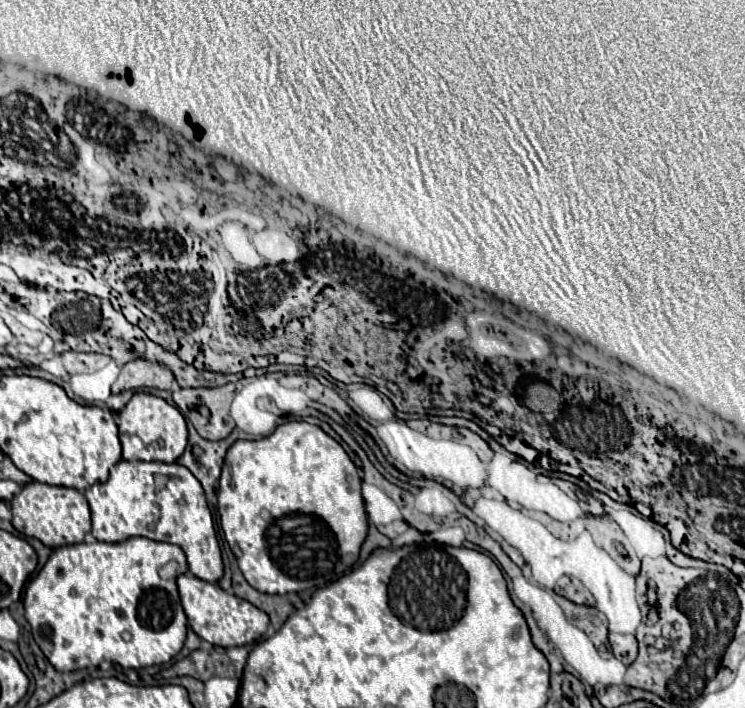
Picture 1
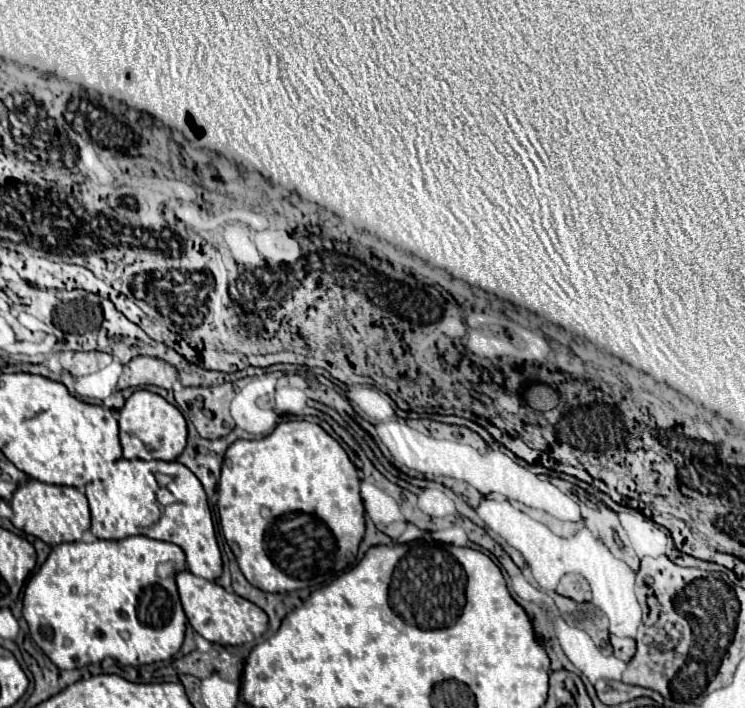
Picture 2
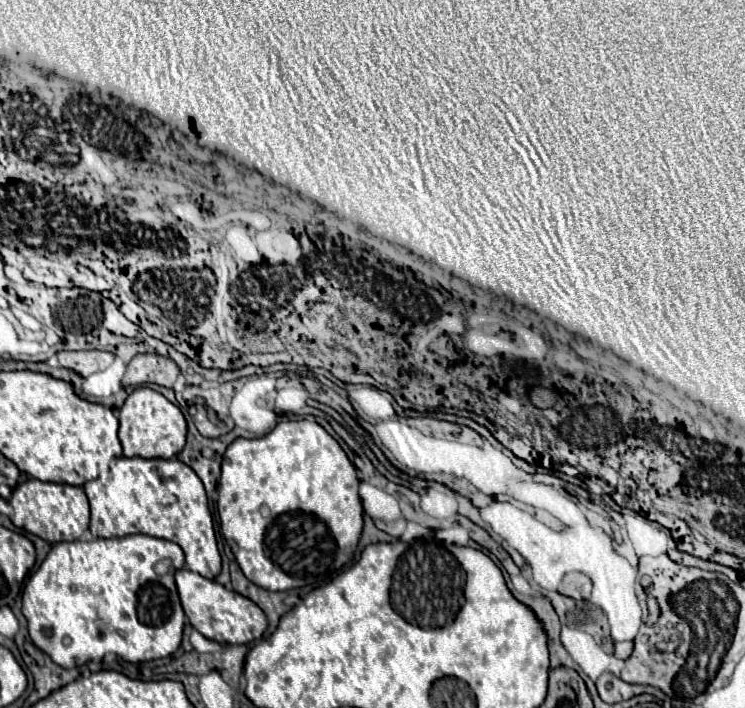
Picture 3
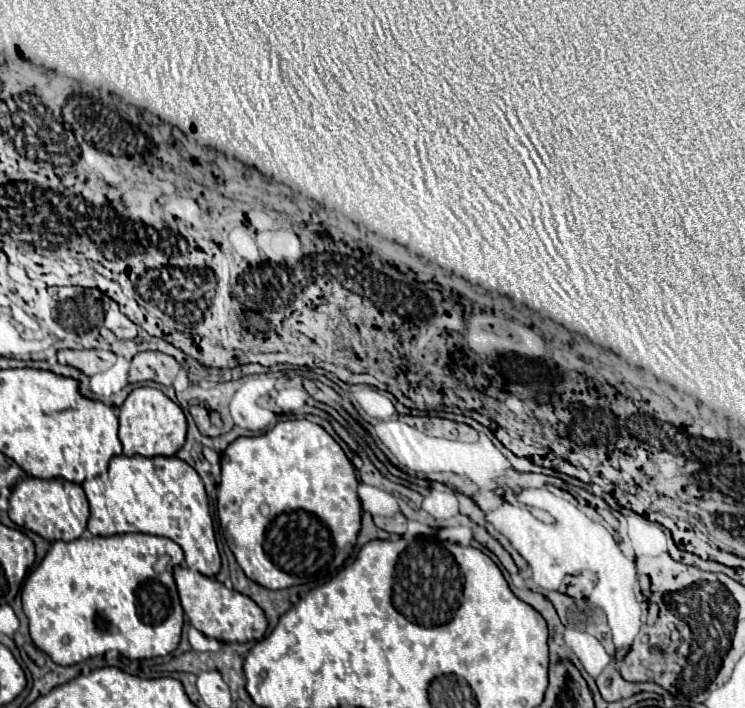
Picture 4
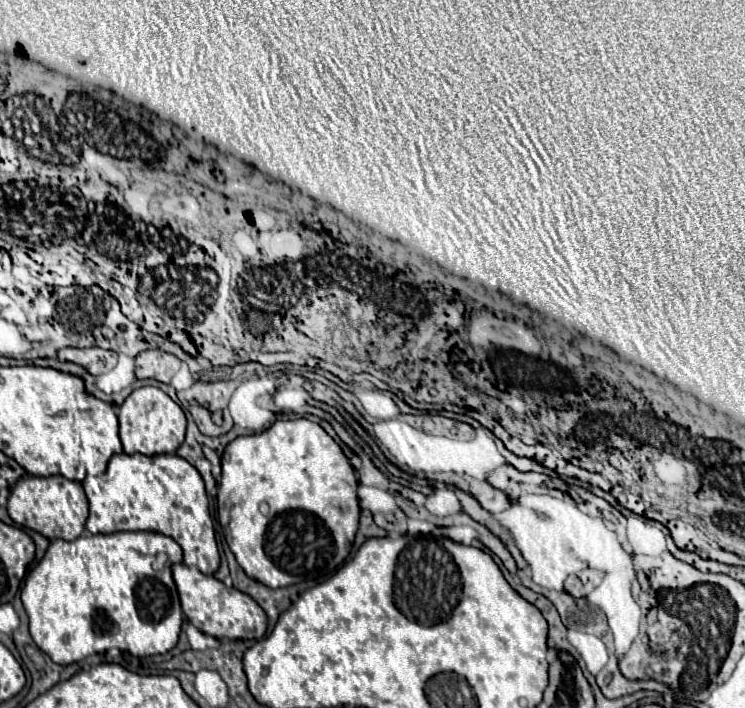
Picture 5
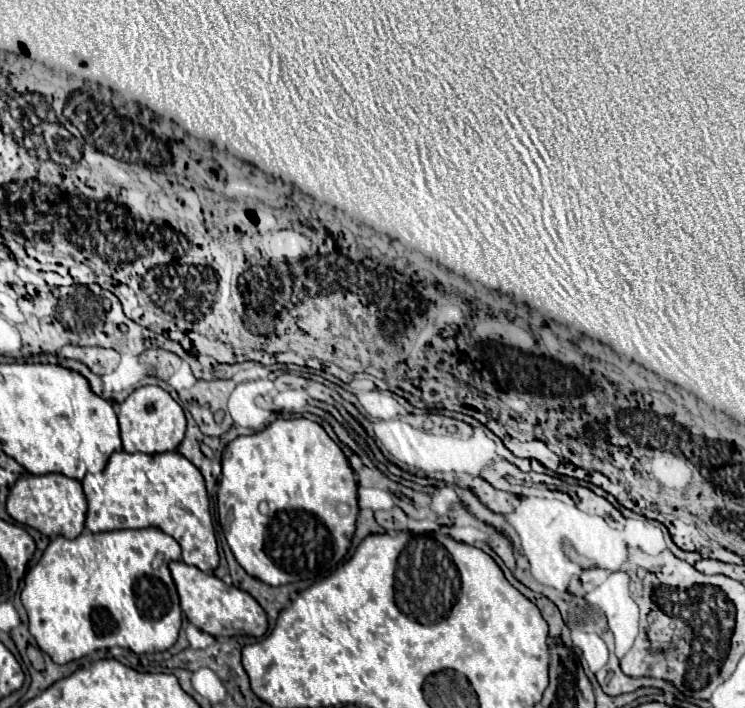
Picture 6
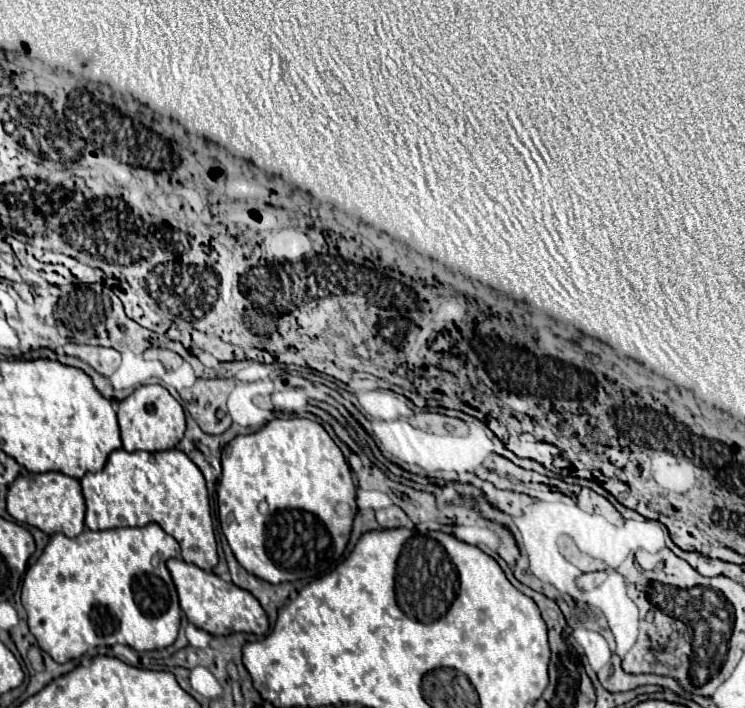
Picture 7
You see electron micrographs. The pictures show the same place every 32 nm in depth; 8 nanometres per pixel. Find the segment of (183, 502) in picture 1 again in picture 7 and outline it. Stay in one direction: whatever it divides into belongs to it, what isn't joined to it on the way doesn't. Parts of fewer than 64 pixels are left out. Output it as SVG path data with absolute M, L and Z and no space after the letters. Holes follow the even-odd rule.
M114 450L106 466L96 474L88 472L80 484L86 500L86 526L90 530L146 526L156 522L166 534L178 540L186 562L196 564L206 572L218 564L206 480L200 468L182 450Z

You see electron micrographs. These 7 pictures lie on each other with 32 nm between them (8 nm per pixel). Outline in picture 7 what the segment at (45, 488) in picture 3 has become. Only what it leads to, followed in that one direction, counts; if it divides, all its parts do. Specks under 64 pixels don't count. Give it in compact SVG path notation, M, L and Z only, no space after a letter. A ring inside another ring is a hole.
M44 472L44 474L20 474L14 482L12 488L8 490L6 496L8 504L8 514L22 524L30 524L46 532L48 536L52 534L66 534L68 538L78 536L84 530L84 496L80 482L72 476L66 476L62 472Z

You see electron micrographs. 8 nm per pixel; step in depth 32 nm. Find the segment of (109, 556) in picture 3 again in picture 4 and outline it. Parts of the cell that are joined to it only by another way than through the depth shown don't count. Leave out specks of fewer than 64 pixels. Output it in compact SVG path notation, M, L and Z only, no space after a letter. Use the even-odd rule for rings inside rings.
M142 532L52 542L44 560L28 574L22 588L22 606L30 620L34 644L60 666L72 666L96 656L100 658L108 650L118 650L132 660L170 654L180 642L184 624L184 612L172 578L172 568L182 562L184 554L176 542Z

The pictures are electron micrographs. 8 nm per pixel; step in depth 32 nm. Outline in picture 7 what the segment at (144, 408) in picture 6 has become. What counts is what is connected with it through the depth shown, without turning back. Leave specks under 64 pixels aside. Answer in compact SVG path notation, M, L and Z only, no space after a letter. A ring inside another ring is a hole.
M160 384L156 386L140 386L128 398L124 398L118 406L118 424L122 436L122 448L126 452L146 450L146 452L160 452L174 448L186 430L184 410L178 400Z

